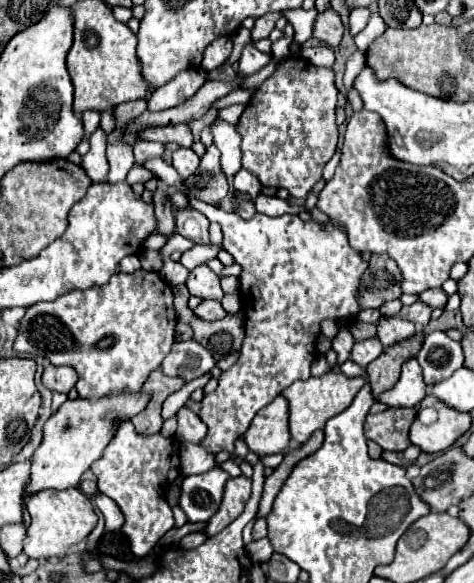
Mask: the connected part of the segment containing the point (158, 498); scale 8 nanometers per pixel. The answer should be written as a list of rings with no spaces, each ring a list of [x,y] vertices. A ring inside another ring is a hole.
[[[125,421],[115,439],[107,445],[103,457],[91,465],[97,475],[97,487],[109,495],[123,511],[123,533],[129,537],[135,557],[147,555],[155,543],[173,527],[173,511],[165,501],[165,487],[179,475],[179,447],[177,441],[163,435],[137,435],[133,425]]]

